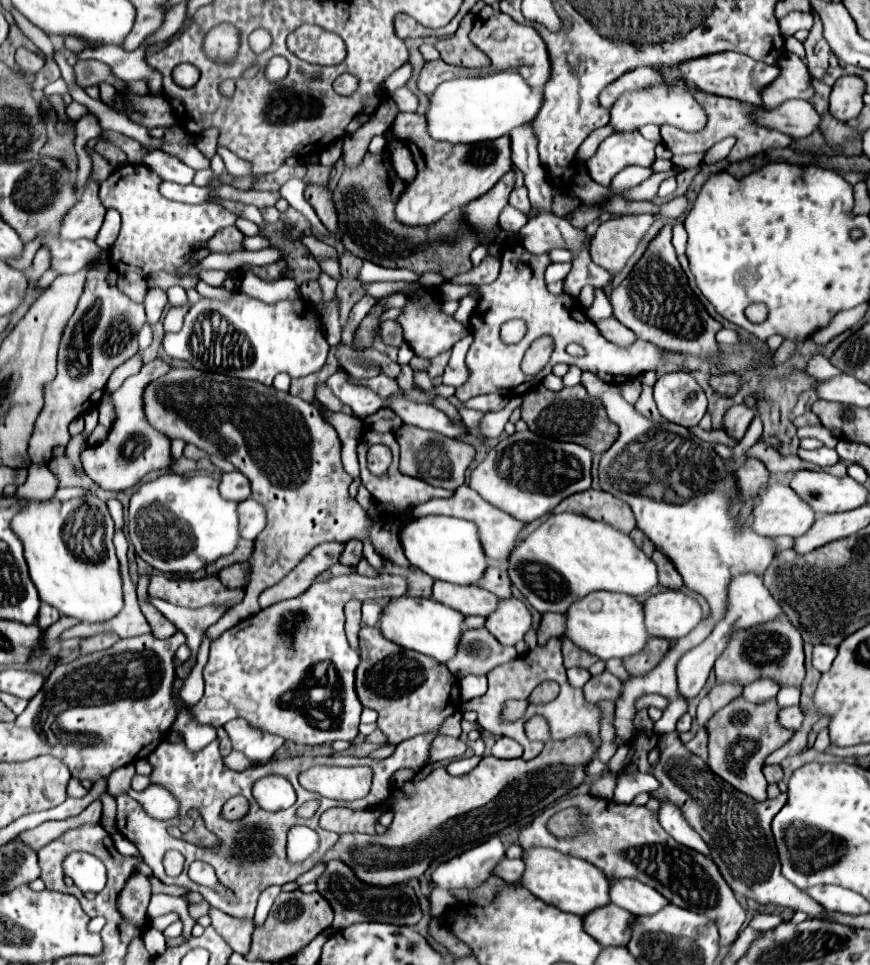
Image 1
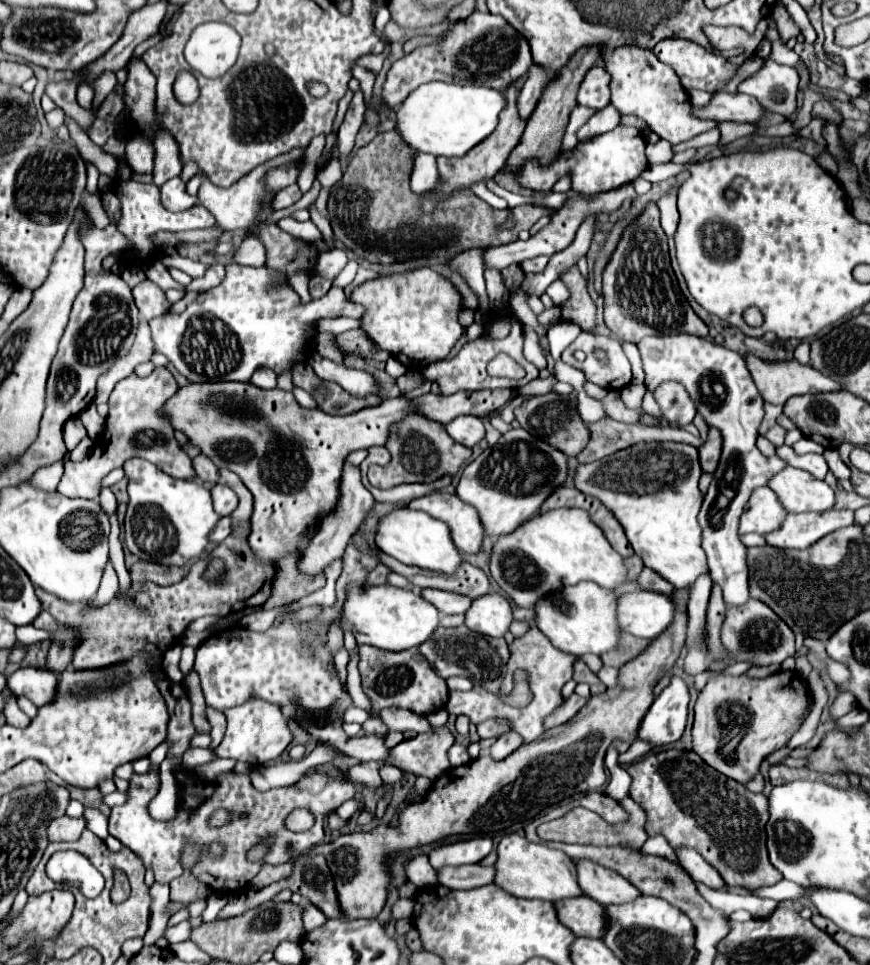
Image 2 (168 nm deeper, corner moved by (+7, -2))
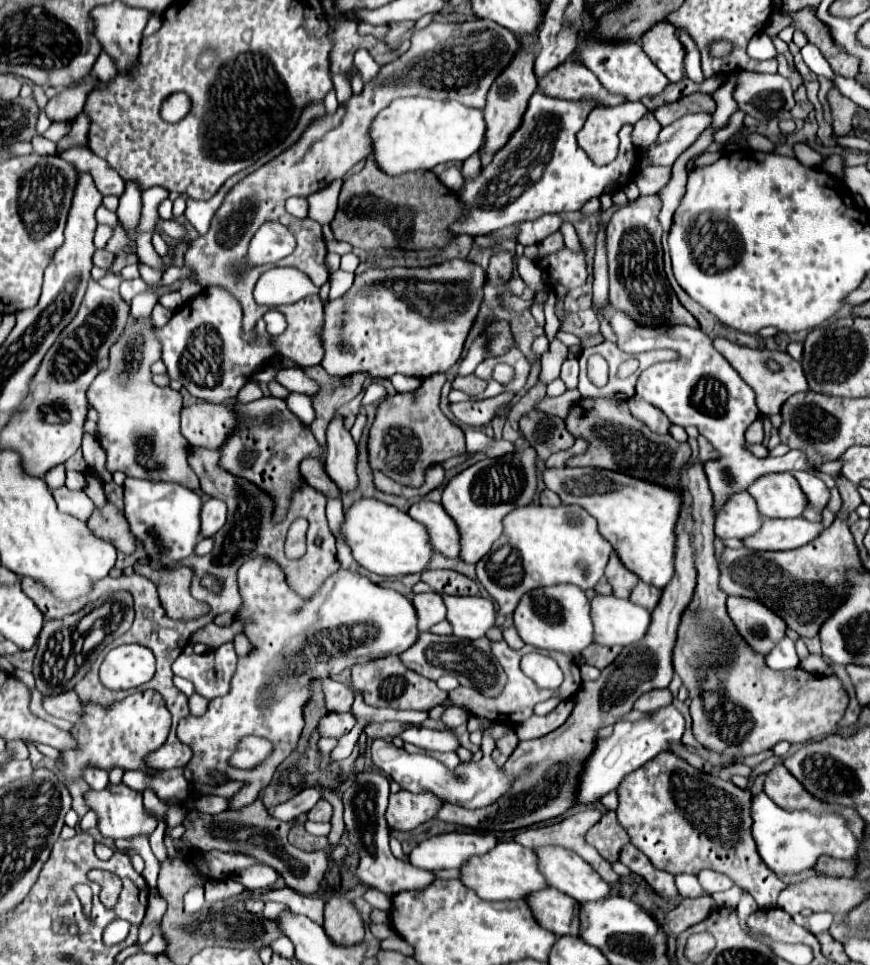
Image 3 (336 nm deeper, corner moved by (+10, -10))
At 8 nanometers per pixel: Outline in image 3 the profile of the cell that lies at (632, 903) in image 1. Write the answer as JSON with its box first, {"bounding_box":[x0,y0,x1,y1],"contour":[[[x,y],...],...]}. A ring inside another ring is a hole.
{"bounding_box":[534,846,612,904],"contour":[[[544,846],[534,850],[540,860],[540,872],[546,876],[552,888],[572,896],[580,904],[606,900],[612,896],[610,886],[600,878],[600,874],[578,854],[558,846]]]}

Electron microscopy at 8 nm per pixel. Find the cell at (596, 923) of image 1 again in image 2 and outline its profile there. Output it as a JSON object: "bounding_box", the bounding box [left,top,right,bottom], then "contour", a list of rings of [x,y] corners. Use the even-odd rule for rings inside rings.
{"bounding_box":[553,896,607,938],"contour":[[[589,896],[557,900],[553,906],[555,906],[559,922],[567,926],[575,936],[603,938],[605,924],[607,924],[605,908],[593,902]]]}

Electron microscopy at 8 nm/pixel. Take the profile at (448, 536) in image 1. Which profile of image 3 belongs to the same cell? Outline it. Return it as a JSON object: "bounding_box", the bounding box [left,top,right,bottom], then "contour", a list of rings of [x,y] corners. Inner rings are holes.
{"bounding_box":[342,500,434,576],"contour":[[[360,500],[344,516],[342,532],[352,548],[354,560],[368,572],[380,576],[406,576],[420,574],[428,570],[434,548],[430,546],[430,534],[426,526],[410,518],[406,512],[400,512],[394,506],[388,506],[380,500]]]}

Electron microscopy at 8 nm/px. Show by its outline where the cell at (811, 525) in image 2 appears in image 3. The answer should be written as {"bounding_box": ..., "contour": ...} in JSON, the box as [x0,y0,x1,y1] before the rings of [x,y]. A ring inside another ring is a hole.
{"bounding_box":[744,518,824,550],"contour":[[[806,518],[764,520],[762,528],[746,538],[744,544],[754,550],[794,550],[816,540],[822,530],[824,526],[820,522],[810,522]]]}

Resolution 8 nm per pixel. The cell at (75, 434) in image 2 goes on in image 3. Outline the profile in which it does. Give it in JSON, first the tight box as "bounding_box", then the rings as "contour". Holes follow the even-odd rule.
{"bounding_box":[80,432,112,482],"contour":[[[84,432],[84,436],[82,436],[82,446],[80,446],[80,448],[82,448],[82,452],[84,452],[86,464],[88,464],[92,470],[96,470],[96,474],[98,474],[104,482],[110,482],[110,480],[112,480],[112,474],[104,470],[106,454],[104,454],[100,442],[98,442],[92,434]]]}

